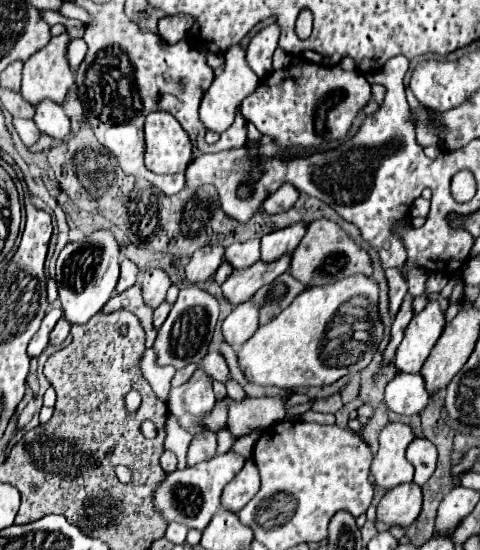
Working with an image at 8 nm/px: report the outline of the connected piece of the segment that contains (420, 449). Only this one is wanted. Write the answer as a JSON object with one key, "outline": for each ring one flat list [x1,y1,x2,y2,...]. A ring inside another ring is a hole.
{"outline":[[416,438,408,450,406,450,406,458,412,462,416,474,414,474,414,482,418,486,422,486,424,482,428,482,428,478,434,474,434,468,436,468,436,460,438,460,438,454,436,454,436,446,426,440,426,438]]}

